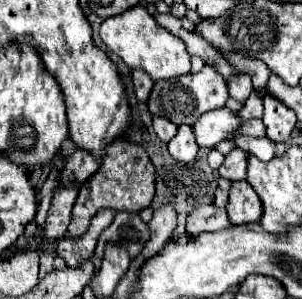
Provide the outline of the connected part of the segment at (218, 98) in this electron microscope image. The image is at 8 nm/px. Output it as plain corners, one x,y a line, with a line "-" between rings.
204,65
204,69
200,73
180,75
176,79
172,79
172,83
156,81
154,89
150,93
150,99
148,99
148,107
150,107
152,115
162,115
176,125
184,125
184,123
192,125
192,123
196,123
196,119
202,113
220,109
220,107
224,107
226,101
228,101
228,85
226,85
224,77
218,71
214,71
214,67

